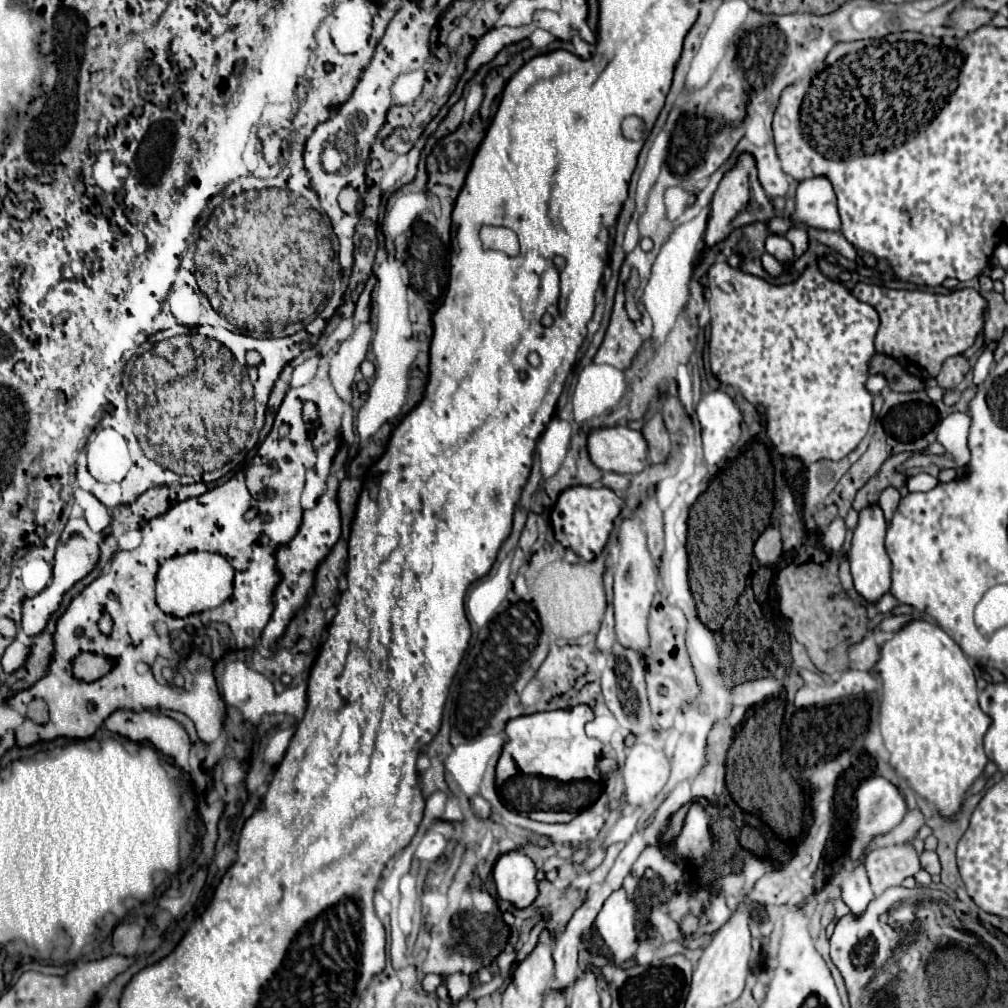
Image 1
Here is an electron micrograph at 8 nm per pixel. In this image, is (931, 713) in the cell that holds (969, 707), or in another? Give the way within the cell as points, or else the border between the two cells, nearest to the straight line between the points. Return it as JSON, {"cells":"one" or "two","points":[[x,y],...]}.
{"cells":"one","points":[[950,704]]}

